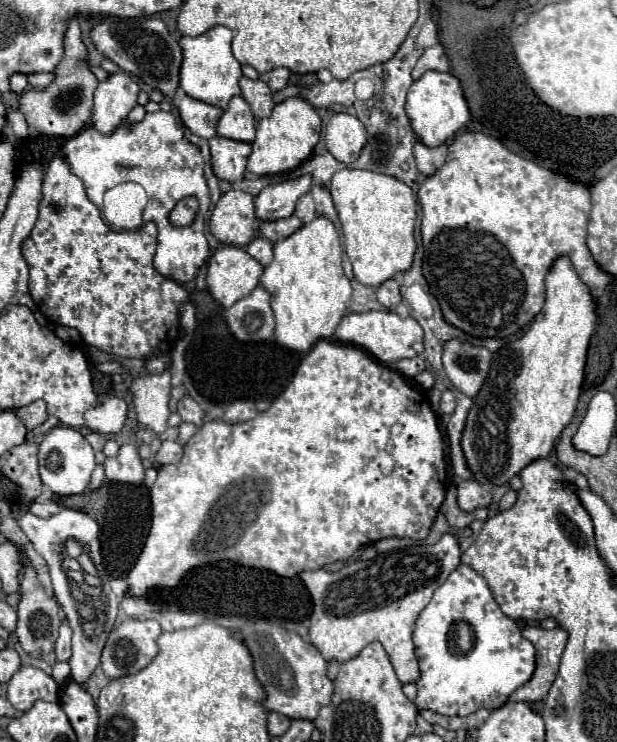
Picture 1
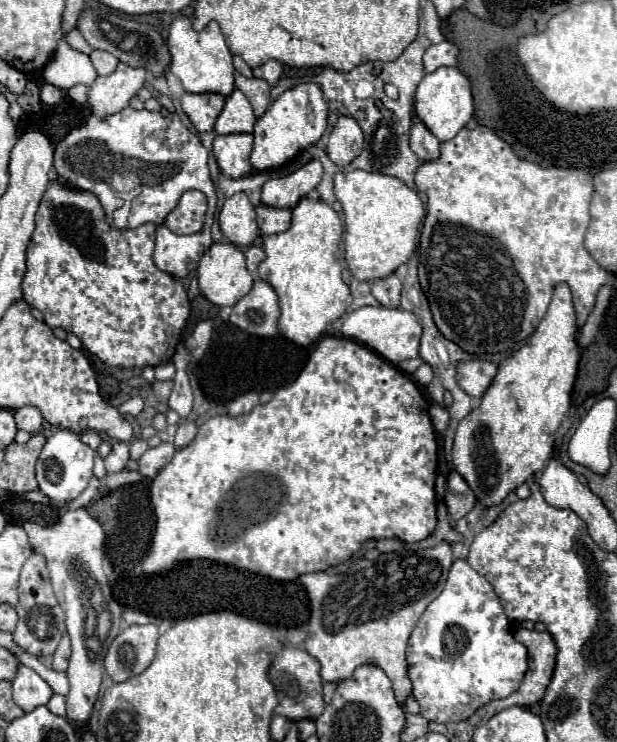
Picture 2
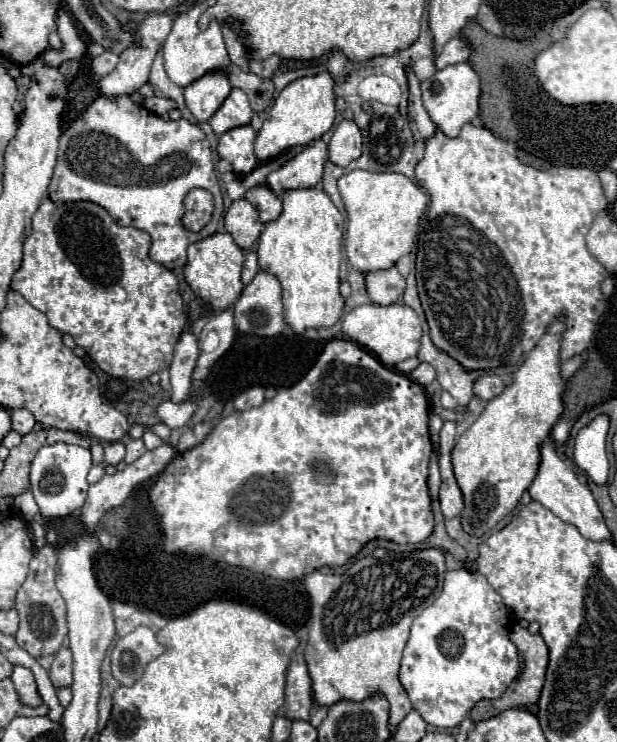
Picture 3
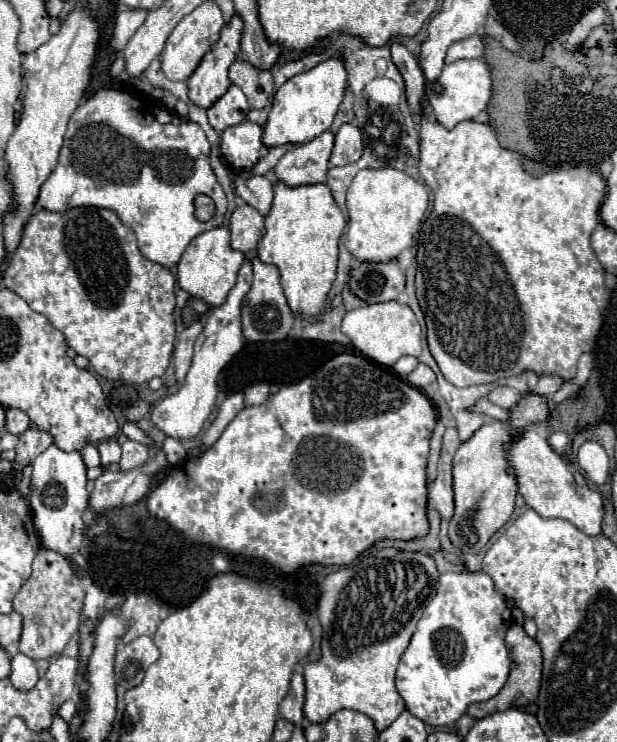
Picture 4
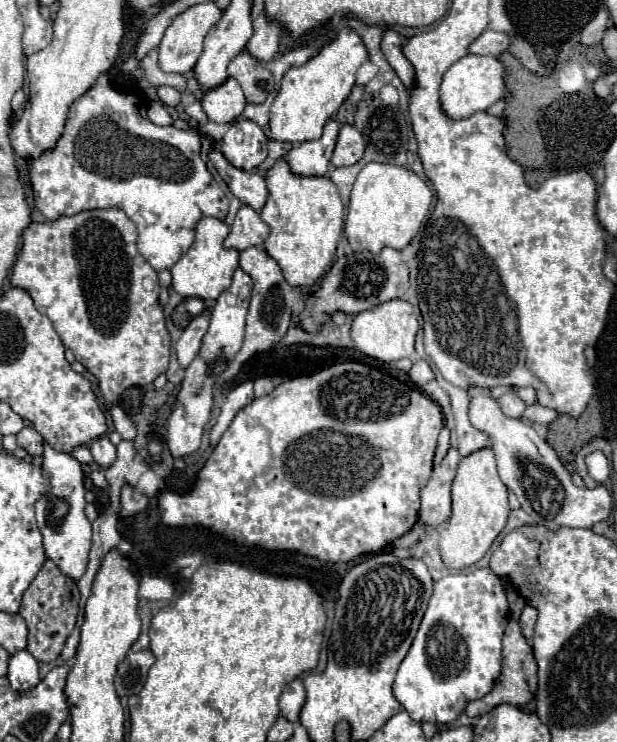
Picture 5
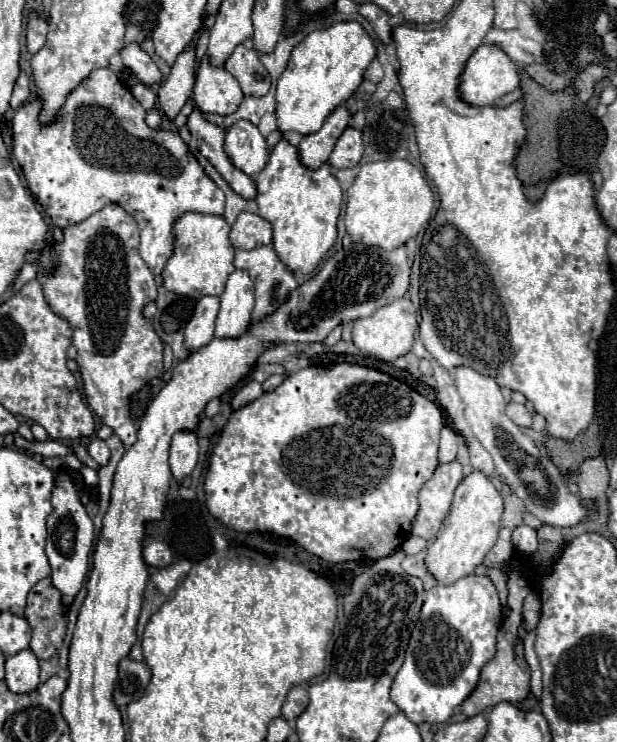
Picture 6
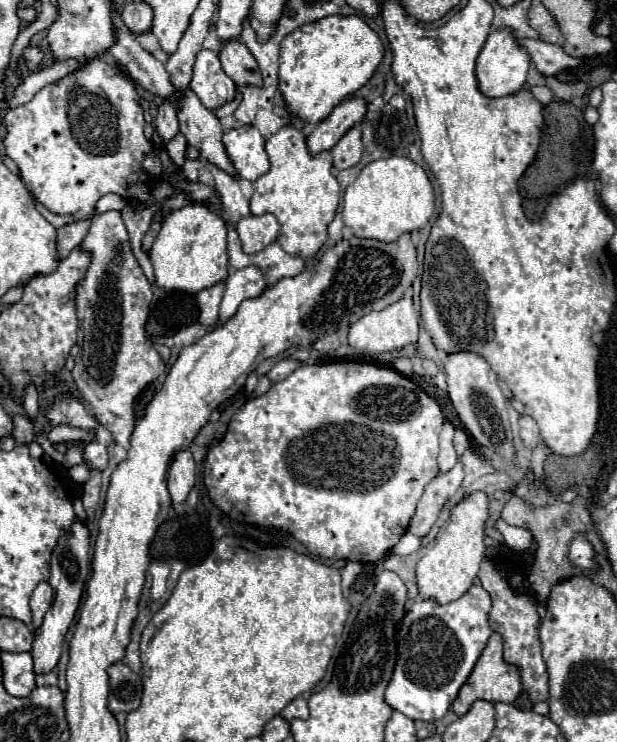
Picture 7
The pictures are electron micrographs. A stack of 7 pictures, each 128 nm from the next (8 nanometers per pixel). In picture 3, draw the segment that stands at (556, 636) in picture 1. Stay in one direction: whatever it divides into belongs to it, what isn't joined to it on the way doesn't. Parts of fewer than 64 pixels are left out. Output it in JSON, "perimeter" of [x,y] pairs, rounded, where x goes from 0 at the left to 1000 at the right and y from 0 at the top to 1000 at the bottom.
{"perimeter":[[[833,844],[827,852],[827,863],[840,871],[840,876],[846,876],[846,906],[843,911],[823,925],[823,930],[817,933],[817,938],[804,941],[804,943],[778,943],[765,960],[762,960],[762,970],[765,973],[781,973],[791,970],[823,954],[840,954],[840,951],[853,951],[853,949],[865,949],[875,941],[875,930],[882,925],[882,908],[885,908],[885,898],[888,898],[888,871],[878,863],[875,854],[859,854],[853,846],[846,844]]]}

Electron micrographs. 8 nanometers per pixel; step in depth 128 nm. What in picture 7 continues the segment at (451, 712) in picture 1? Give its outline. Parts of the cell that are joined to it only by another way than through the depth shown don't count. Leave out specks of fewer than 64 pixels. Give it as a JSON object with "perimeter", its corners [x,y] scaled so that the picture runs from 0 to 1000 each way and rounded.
{"perimeter":[[[771,782],[752,803],[713,814],[703,806],[661,811],[661,830],[648,841],[645,892],[626,927],[626,946],[668,970],[710,970],[733,951],[749,922],[765,908],[781,876],[797,854],[791,827],[797,819],[794,801]]]}

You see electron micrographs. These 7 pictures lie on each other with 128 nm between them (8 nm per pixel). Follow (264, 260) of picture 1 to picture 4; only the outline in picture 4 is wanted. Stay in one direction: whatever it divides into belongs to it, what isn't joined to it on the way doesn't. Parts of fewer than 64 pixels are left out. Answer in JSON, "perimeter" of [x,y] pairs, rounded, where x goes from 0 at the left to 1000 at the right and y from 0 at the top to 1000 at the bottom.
{"perimeter":[[[399,350],[386,367],[386,380],[382,385],[373,391],[366,407],[353,415],[340,418],[340,426],[334,431],[334,439],[327,445],[327,450],[318,458],[314,466],[314,485],[311,485],[311,496],[301,507],[298,520],[279,531],[269,534],[266,539],[259,539],[250,553],[246,553],[246,569],[269,585],[279,588],[285,593],[295,590],[314,590],[321,588],[321,582],[327,580],[327,571],[337,566],[344,550],[347,550],[347,539],[353,531],[353,520],[350,520],[350,509],[360,501],[360,496],[389,474],[389,469],[395,466],[395,453],[392,453],[392,434],[389,434],[389,410],[392,402],[399,399],[399,394],[408,385],[408,356],[405,350]]]}

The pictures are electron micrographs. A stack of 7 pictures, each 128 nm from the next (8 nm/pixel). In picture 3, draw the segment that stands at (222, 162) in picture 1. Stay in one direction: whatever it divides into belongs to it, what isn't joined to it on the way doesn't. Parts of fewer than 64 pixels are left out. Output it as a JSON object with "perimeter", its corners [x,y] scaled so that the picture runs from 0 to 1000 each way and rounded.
{"perimeter":[[[405,167],[376,173],[357,183],[353,208],[376,221],[376,229],[382,235],[402,235],[418,224],[418,213],[412,208],[412,189],[415,175]]]}

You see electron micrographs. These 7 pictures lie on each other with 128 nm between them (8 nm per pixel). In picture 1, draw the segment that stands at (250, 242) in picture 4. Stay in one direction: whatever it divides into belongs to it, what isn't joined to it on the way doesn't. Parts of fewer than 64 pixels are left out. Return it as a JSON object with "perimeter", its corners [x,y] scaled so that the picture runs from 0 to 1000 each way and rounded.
{"perimeter":[[[370,256],[357,264],[340,291],[340,313],[360,329],[399,332],[415,305],[412,267],[392,256]]]}

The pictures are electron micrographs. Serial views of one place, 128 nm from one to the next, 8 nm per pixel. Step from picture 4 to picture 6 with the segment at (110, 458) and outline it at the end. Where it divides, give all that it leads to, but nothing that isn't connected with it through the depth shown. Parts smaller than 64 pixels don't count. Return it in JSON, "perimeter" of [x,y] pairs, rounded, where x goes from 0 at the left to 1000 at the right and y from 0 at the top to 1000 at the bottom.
{"perimeter":[[[152,590],[152,593],[146,596],[143,609],[146,609],[146,615],[149,615],[162,628],[172,628],[175,620],[178,620],[178,604],[175,604],[172,596],[162,593],[162,590]]]}

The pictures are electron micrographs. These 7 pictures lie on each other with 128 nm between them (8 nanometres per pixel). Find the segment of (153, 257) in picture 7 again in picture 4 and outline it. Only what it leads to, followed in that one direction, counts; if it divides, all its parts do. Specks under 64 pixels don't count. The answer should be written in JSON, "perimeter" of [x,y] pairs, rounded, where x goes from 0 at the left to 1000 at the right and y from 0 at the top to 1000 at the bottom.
{"perimeter":[[[347,307],[324,318],[318,318],[305,334],[298,337],[292,356],[288,356],[288,385],[311,396],[314,402],[324,402],[344,412],[360,412],[366,407],[370,394],[382,383],[386,364],[399,345],[373,332],[373,310],[370,307]]]}

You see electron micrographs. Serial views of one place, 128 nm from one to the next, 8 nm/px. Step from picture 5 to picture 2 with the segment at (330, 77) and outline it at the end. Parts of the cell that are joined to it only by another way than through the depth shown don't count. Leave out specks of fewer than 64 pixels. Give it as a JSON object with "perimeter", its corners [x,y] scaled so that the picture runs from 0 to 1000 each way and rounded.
{"perimeter":[[[483,113],[480,119],[457,124],[412,170],[412,202],[405,208],[405,221],[412,229],[428,232],[451,226],[476,213],[486,202],[512,194],[528,175],[528,156],[532,140],[512,113]]]}

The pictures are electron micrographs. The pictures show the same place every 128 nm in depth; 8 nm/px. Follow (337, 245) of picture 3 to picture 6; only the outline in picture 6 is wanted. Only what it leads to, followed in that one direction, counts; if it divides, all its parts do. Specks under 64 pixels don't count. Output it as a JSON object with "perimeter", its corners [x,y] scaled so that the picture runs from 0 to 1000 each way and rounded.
{"perimeter":[[[454,189],[441,202],[431,226],[421,235],[415,235],[412,243],[418,251],[418,264],[415,264],[418,288],[441,302],[441,310],[444,310],[441,332],[444,332],[454,353],[470,367],[506,369],[515,361],[515,356],[522,353],[522,348],[541,332],[545,315],[548,315],[545,302],[548,302],[548,291],[551,291],[551,280],[554,280],[554,253],[551,253],[548,243],[535,235],[535,224],[522,221],[515,229],[496,226],[483,213],[480,197],[473,197],[467,189]]]}

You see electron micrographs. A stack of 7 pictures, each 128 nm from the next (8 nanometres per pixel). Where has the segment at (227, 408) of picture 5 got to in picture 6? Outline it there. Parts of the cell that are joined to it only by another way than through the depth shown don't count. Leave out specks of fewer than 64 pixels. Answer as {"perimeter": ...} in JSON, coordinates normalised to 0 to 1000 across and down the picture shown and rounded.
{"perimeter":[[[405,512],[379,531],[379,536],[373,539],[373,547],[376,547],[376,553],[386,553],[386,550],[405,544],[408,539],[415,539],[421,531],[425,531],[425,520],[418,515]]]}

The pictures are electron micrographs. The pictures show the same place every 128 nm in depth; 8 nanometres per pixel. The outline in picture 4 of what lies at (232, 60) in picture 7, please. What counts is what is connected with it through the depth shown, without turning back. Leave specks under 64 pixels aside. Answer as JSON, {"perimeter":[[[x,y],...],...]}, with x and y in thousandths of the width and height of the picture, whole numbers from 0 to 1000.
{"perimeter":[[[382,81],[373,89],[373,111],[389,116],[405,146],[431,146],[444,127],[444,108],[434,94],[415,94],[399,81]]]}

